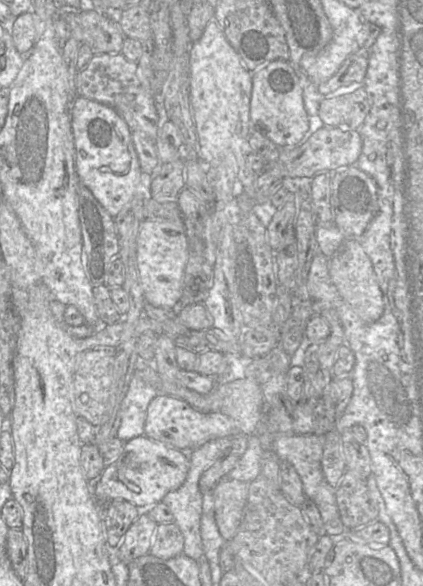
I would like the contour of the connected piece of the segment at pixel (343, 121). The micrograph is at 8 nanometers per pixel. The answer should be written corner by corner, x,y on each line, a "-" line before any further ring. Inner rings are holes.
363,87
351,93
324,98
318,117
326,128
358,131
371,109
371,100

